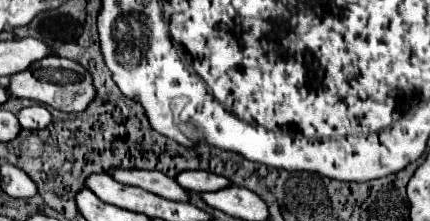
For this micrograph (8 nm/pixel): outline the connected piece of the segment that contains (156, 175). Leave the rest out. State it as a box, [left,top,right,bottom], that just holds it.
[110,169,190,203]

